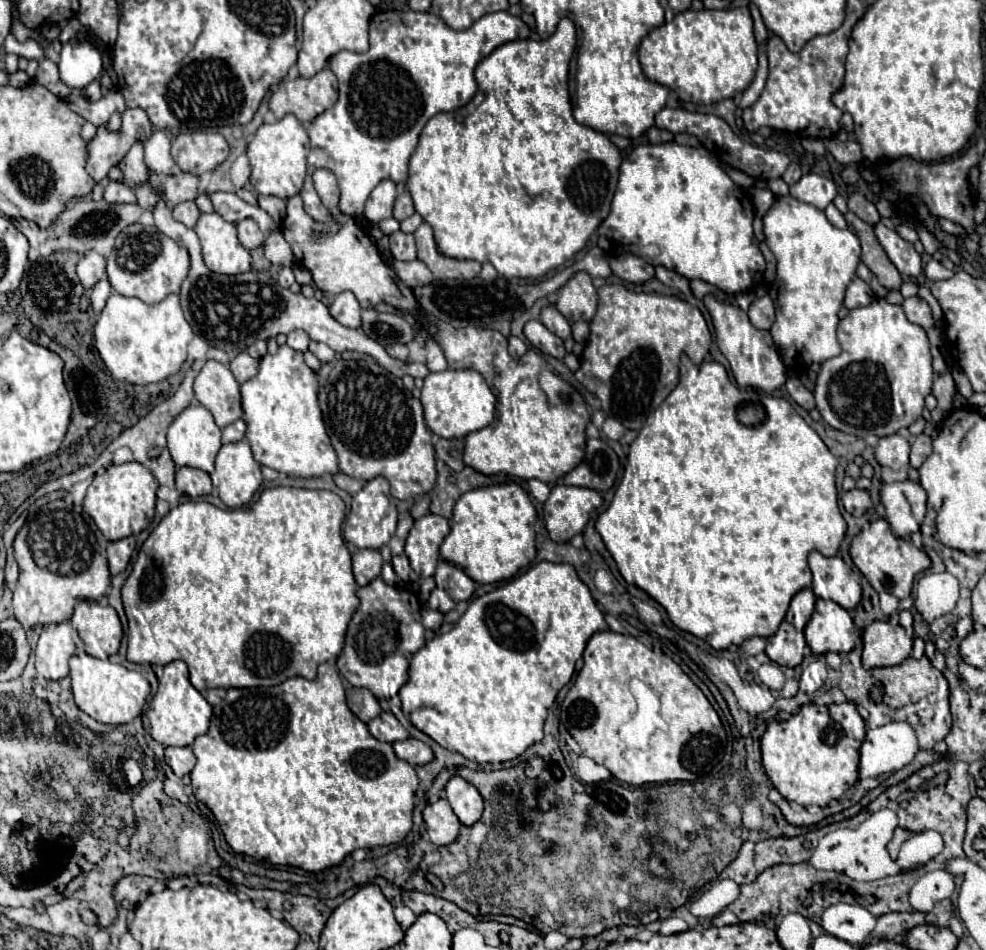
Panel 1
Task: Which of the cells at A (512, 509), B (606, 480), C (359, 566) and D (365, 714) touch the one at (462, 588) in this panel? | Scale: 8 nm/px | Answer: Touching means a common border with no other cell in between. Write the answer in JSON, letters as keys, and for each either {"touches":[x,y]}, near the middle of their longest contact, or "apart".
{"A":{"touches":[461,569]},"B":"apart","C":"apart","D":"apart"}

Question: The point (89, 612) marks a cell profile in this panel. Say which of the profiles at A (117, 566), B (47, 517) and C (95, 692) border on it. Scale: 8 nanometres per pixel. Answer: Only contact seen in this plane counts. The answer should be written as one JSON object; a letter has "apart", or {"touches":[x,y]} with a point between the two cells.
{"A":"apart","B":{"touches":[81,600]},"C":{"touches":[83,643]}}

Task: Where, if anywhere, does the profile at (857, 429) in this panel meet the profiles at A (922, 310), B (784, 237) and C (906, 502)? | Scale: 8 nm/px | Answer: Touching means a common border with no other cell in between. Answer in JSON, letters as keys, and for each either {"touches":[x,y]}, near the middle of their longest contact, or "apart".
{"A":{"touches":[911,321]},"B":{"touches":[839,343]},"C":"apart"}

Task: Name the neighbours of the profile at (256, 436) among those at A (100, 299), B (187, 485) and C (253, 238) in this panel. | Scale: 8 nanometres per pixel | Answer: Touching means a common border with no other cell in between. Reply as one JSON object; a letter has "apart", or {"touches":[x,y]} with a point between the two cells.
{"A":"apart","B":"apart","C":"apart"}

